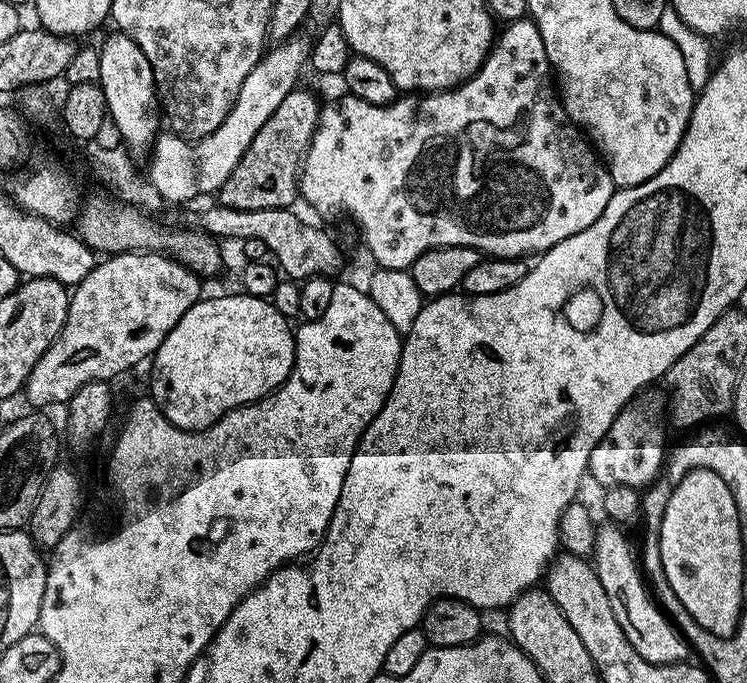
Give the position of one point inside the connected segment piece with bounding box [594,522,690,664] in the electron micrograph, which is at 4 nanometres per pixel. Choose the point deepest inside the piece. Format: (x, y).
(651, 632)

